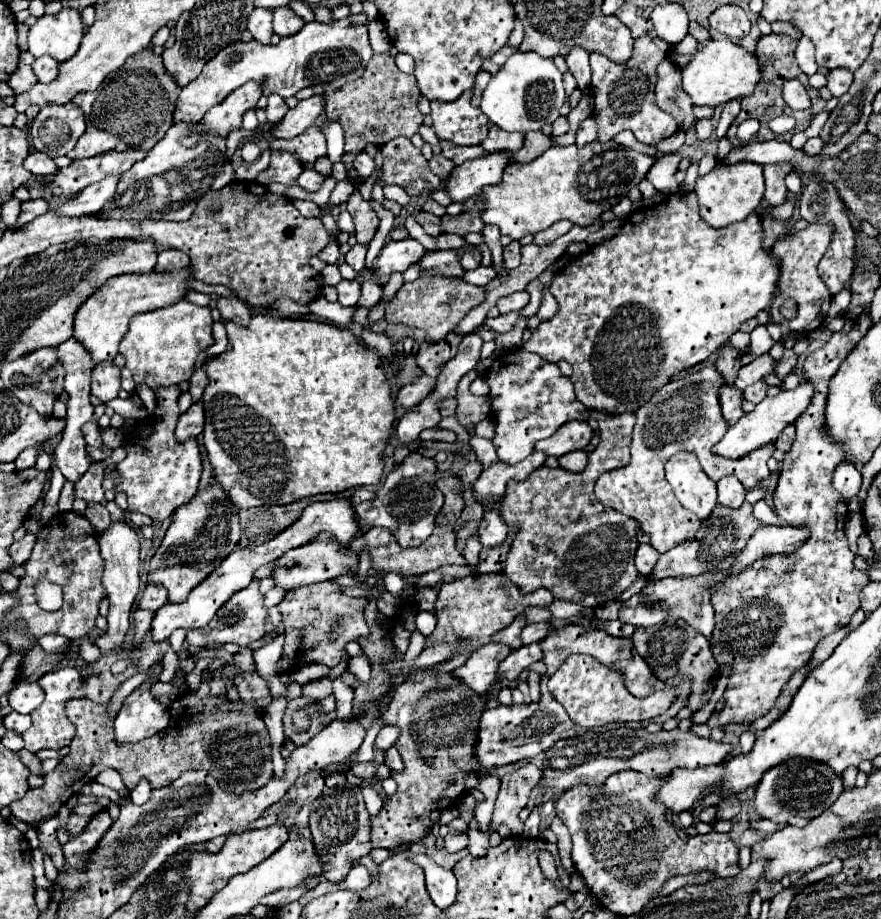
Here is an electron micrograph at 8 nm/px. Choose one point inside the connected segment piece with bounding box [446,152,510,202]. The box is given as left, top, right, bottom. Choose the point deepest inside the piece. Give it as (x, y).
(466, 180)

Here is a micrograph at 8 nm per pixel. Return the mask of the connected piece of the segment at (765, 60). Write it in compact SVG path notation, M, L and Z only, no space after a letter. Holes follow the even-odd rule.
M766 34L766 36L760 36L758 42L756 42L756 58L758 58L758 64L760 64L760 82L754 90L754 94L742 98L742 110L738 114L736 120L746 120L746 118L758 118L760 120L760 130L756 134L756 140L772 140L772 132L768 128L768 120L780 116L780 114L794 114L798 122L802 122L804 126L810 122L810 116L812 114L818 114L824 110L824 100L820 96L814 96L818 92L812 92L812 108L808 112L792 112L784 100L782 100L782 82L784 78L796 78L796 80L802 80L802 84L810 90L810 84L808 84L808 76L796 66L796 60L794 60L794 50L796 50L796 40L788 34ZM818 98L818 100L816 100Z

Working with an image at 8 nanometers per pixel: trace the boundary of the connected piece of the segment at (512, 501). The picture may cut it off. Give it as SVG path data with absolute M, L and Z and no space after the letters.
M592 410L590 416L598 420L600 444L588 454L588 464L582 472L568 472L564 468L548 468L540 466L526 480L508 482L504 502L500 506L500 516L506 524L516 524L518 534L512 540L506 568L508 578L520 586L520 592L532 592L536 588L548 588L554 598L570 600L582 606L596 608L608 600L622 596L622 592L638 578L638 570L634 566L634 552L638 546L636 534L640 532L640 524L618 510L606 508L594 496L594 482L602 472L622 468L630 462L630 440L632 428L636 422L634 414L604 414Z

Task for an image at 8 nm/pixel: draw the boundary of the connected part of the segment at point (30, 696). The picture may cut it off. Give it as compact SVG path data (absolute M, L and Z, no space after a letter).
M36 682L20 684L8 696L12 710L16 710L20 714L30 714L36 706L40 706L42 700L44 700L44 690Z

